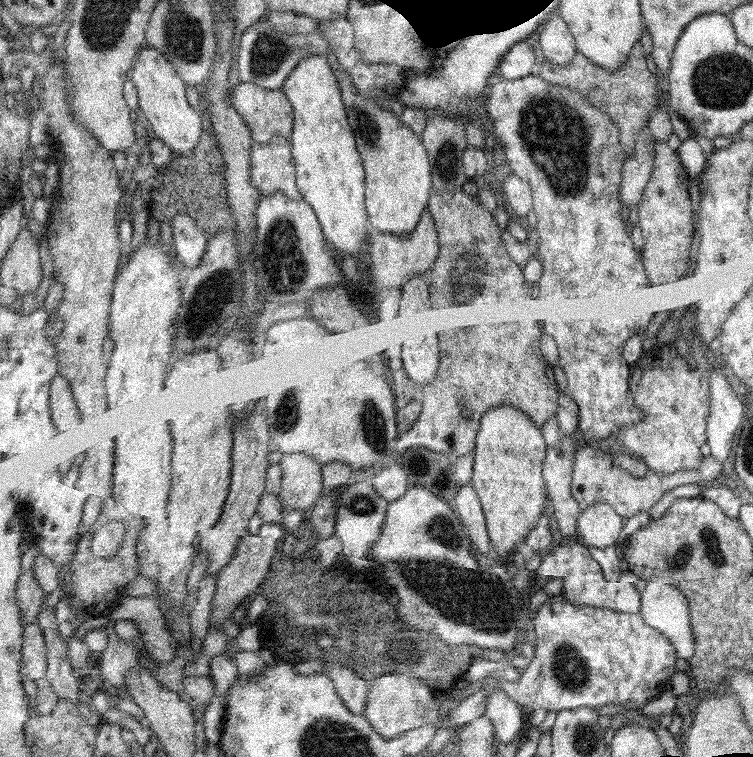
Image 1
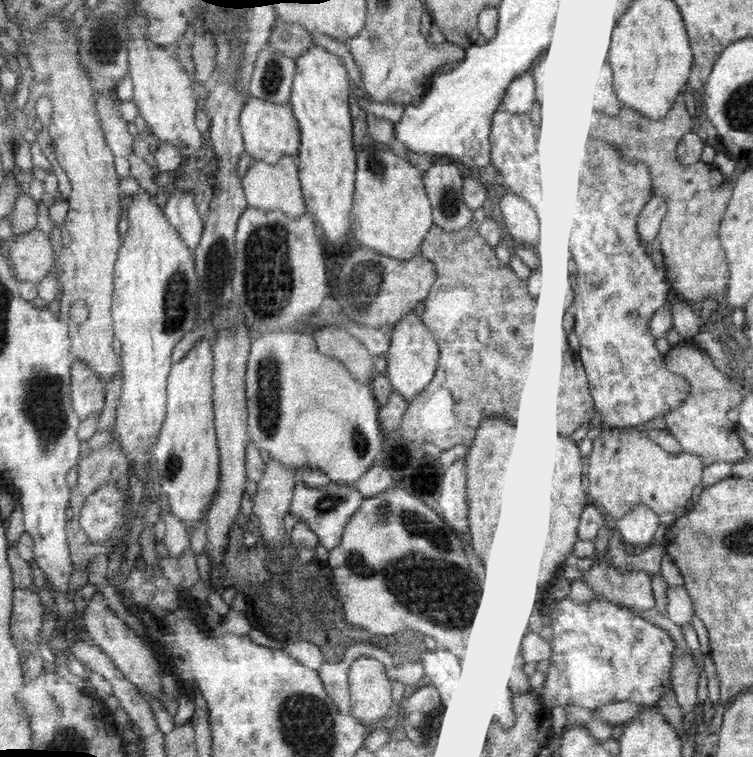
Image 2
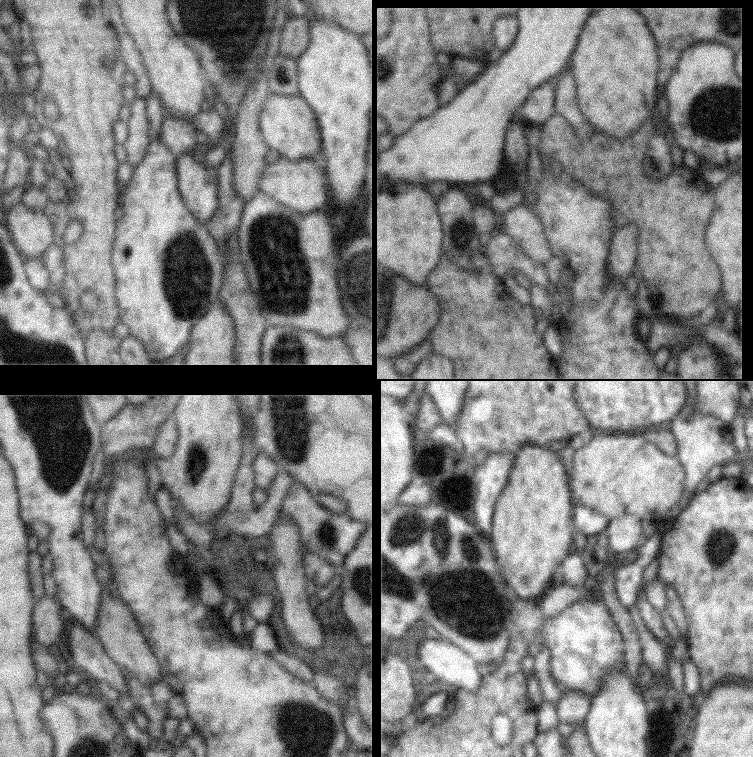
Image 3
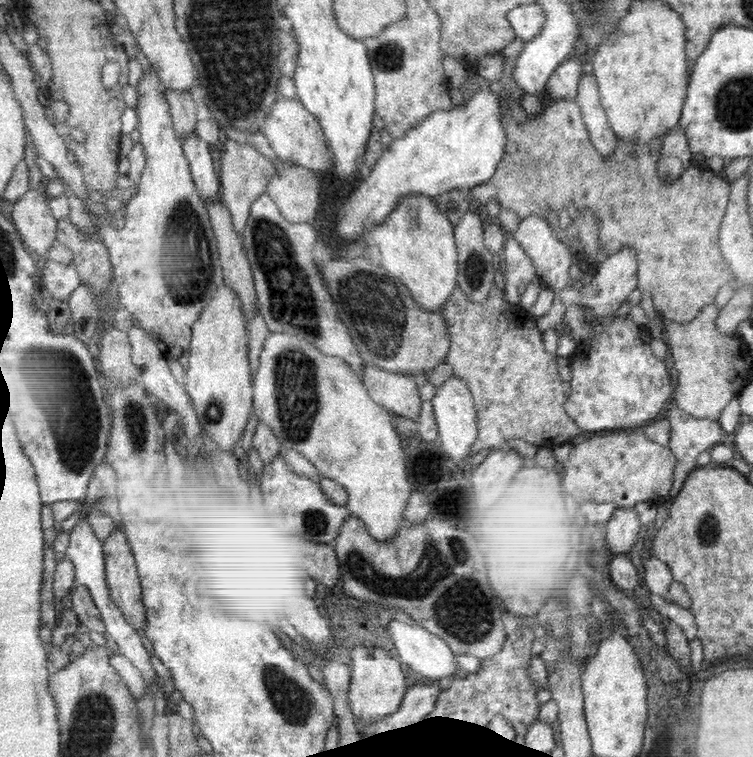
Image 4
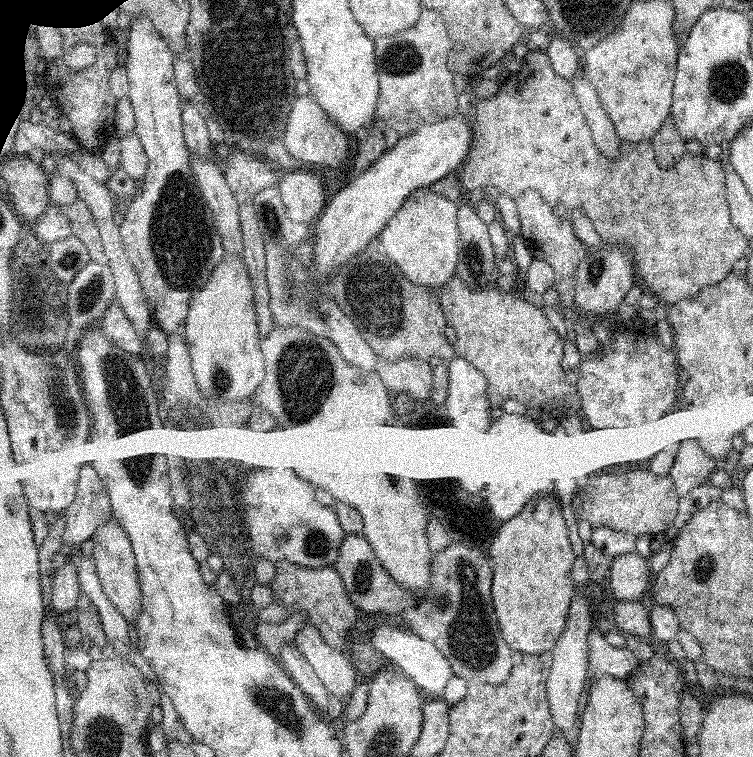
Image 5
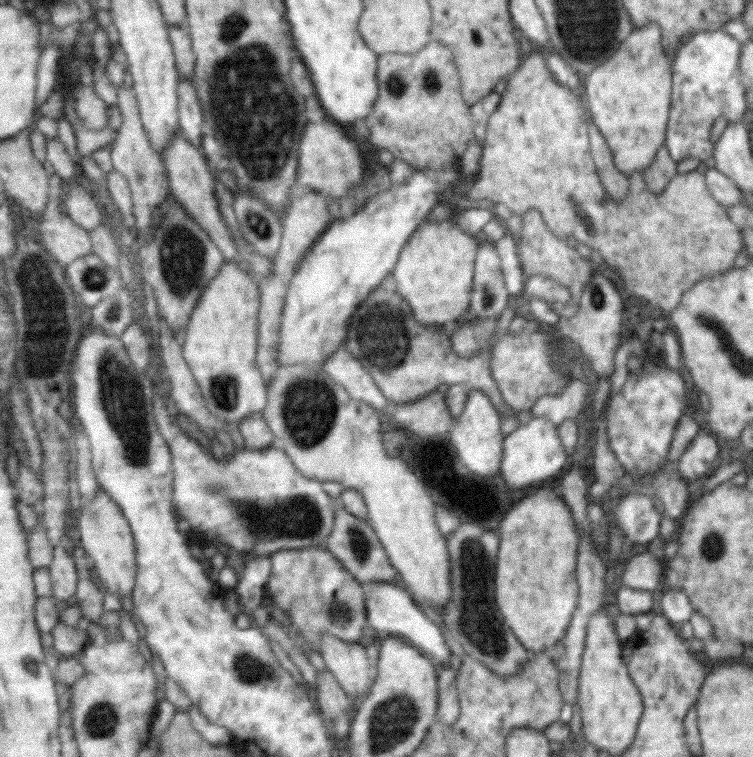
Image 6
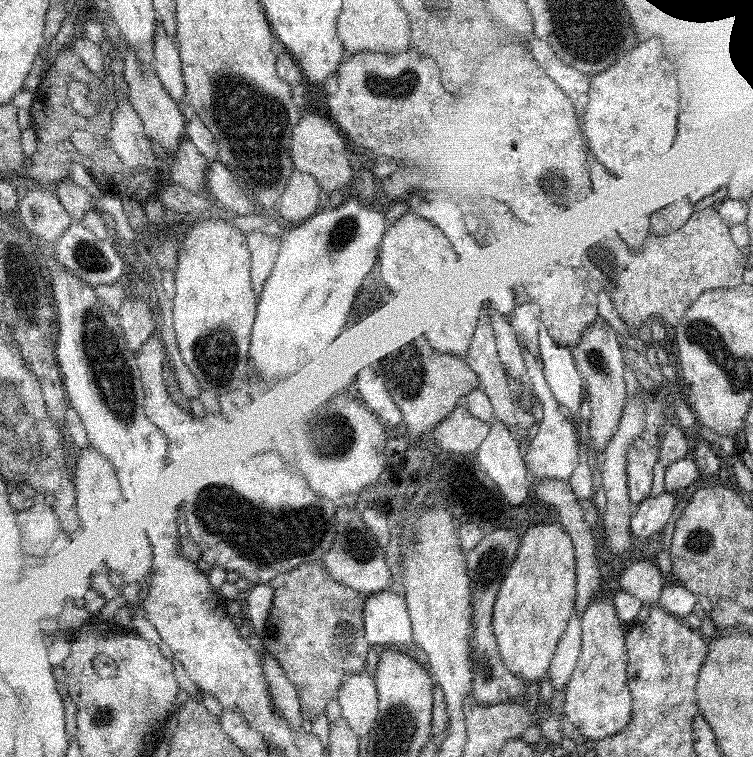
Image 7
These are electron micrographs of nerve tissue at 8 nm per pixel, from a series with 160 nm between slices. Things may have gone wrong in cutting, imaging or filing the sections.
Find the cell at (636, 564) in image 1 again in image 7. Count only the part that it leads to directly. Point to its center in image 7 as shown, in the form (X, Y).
(713, 546)

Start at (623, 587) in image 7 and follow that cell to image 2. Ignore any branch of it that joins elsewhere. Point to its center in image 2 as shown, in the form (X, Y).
(635, 529)

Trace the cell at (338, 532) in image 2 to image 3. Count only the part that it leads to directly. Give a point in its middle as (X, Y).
(334, 536)

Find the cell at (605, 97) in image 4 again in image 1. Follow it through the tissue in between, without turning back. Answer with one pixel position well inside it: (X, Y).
(600, 5)

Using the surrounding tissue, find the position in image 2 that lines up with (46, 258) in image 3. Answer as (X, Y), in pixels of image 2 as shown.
(46, 271)

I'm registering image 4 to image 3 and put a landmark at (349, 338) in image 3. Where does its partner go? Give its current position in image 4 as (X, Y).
(351, 357)

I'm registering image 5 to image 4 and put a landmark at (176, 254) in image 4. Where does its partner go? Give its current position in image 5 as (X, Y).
(177, 244)

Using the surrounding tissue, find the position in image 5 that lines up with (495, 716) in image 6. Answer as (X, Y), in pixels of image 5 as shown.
(488, 737)

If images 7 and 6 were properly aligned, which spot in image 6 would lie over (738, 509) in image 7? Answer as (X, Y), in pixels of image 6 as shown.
(751, 505)

